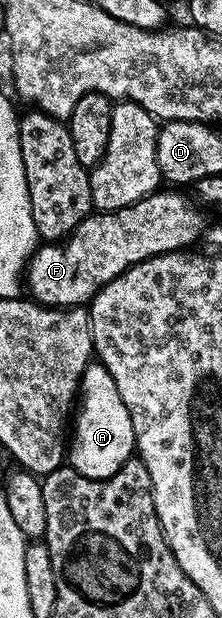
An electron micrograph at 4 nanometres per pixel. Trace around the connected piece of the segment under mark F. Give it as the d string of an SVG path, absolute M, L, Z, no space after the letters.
M161 188L121 210L89 213L67 238L37 245L26 267L26 290L31 301L41 306L87 307L92 297L126 268L159 254L195 247L192 245L199 238L201 241L206 230L205 211L188 198L179 189Z

